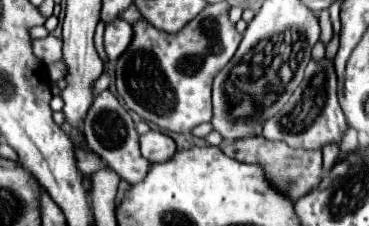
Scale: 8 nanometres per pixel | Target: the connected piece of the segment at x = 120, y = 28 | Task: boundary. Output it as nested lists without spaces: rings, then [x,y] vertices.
[[[114,19],[106,25],[104,51],[110,59],[110,63],[114,63],[116,57],[120,57],[120,53],[124,53],[124,49],[128,47],[130,37],[132,37],[132,27],[124,19]]]

